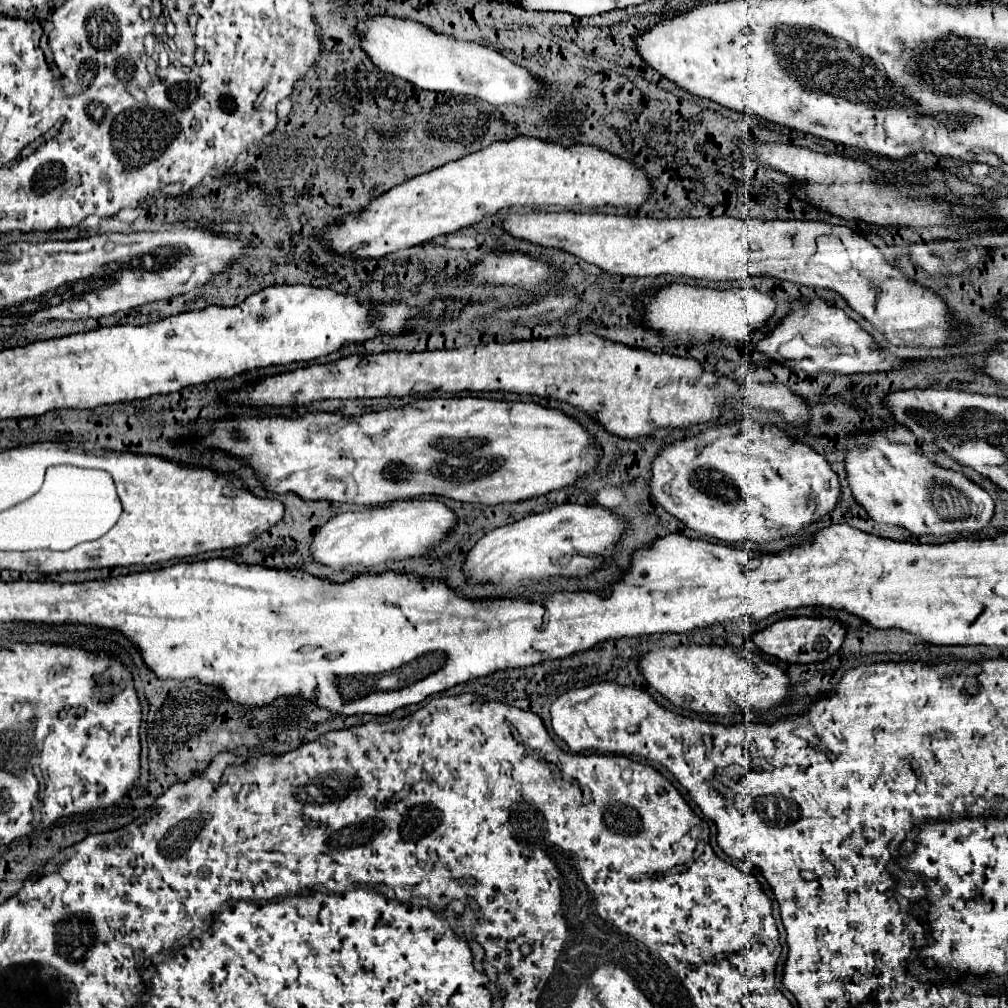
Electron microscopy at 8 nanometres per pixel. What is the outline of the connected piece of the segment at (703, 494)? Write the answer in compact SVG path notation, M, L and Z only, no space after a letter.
M729 424L729 426L719 426L719 428L709 428L705 432L701 432L695 438L687 438L681 442L675 442L671 446L667 446L655 460L653 460L653 468L651 468L651 494L655 496L655 500L669 512L673 514L677 520L681 520L687 528L709 536L709 538L717 538L723 542L755 542L755 544L769 544L773 540L781 540L787 536L795 536L799 534L803 528L807 528L807 524L821 520L823 516L831 514L837 506L837 502L841 500L841 484L837 474L831 470L829 462L817 454L815 450L811 450L809 446L801 444L801 442L793 442L793 438L789 438L787 434L775 430L773 426L769 430L741 430L739 424Z

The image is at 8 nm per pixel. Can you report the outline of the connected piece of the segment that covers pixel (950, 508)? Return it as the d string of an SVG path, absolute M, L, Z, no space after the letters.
M877 438L877 444L869 444L865 452L847 454L845 468L847 468L847 478L849 478L855 500L867 510L867 514L875 522L901 526L915 536L975 534L975 532L981 532L985 526L989 526L995 516L995 502L981 486L977 486L975 482L971 482L959 472L933 466L921 452L917 452L911 446L891 444L883 438Z

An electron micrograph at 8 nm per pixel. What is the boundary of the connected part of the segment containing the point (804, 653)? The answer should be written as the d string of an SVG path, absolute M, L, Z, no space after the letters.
M799 616L799 618L783 618L771 626L767 626L765 630L757 632L753 636L753 644L769 654L775 656L783 662L789 664L813 664L813 662L823 662L829 656L833 656L839 646L843 644L843 636L845 636L845 628L839 622L827 620L827 618L807 618L807 616Z

